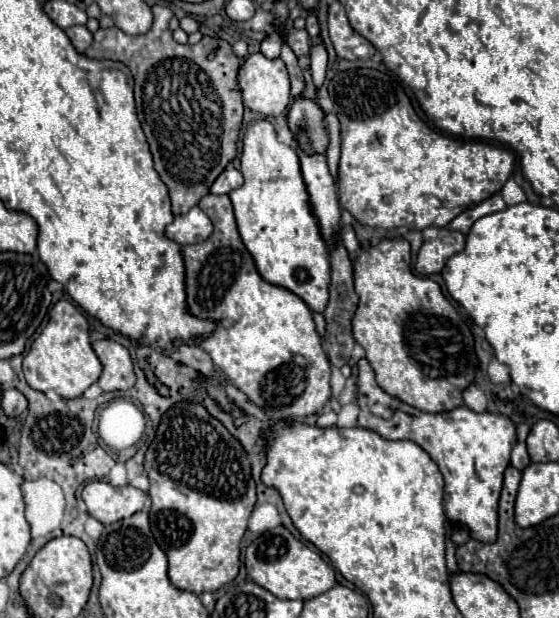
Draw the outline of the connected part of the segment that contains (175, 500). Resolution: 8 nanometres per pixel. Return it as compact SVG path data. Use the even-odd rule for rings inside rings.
M180 401L162 415L156 437L146 451L144 471L150 481L150 529L156 543L168 557L168 577L172 585L200 595L204 591L214 593L222 585L230 583L238 575L240 541L256 505L256 485L250 475L250 461L242 443L234 439L200 403Z

